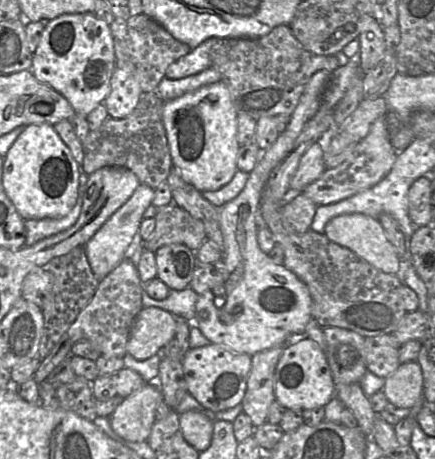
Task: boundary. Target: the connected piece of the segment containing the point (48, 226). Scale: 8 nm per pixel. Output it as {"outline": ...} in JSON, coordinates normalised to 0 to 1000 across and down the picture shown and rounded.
{"outline":[[[184,375],[179,427],[163,460],[140,475],[57,479],[60,521],[55,536],[71,536],[94,521],[126,512],[161,497],[179,477],[191,442],[193,403],[202,381]]]}

